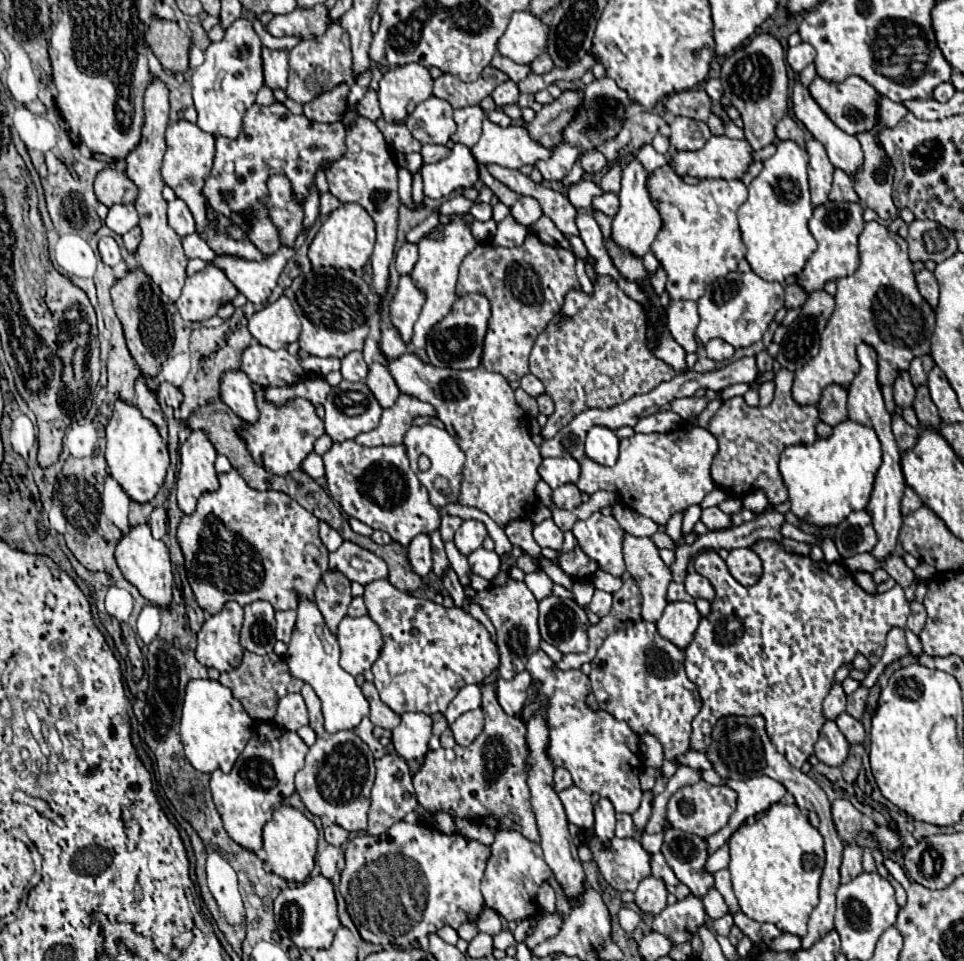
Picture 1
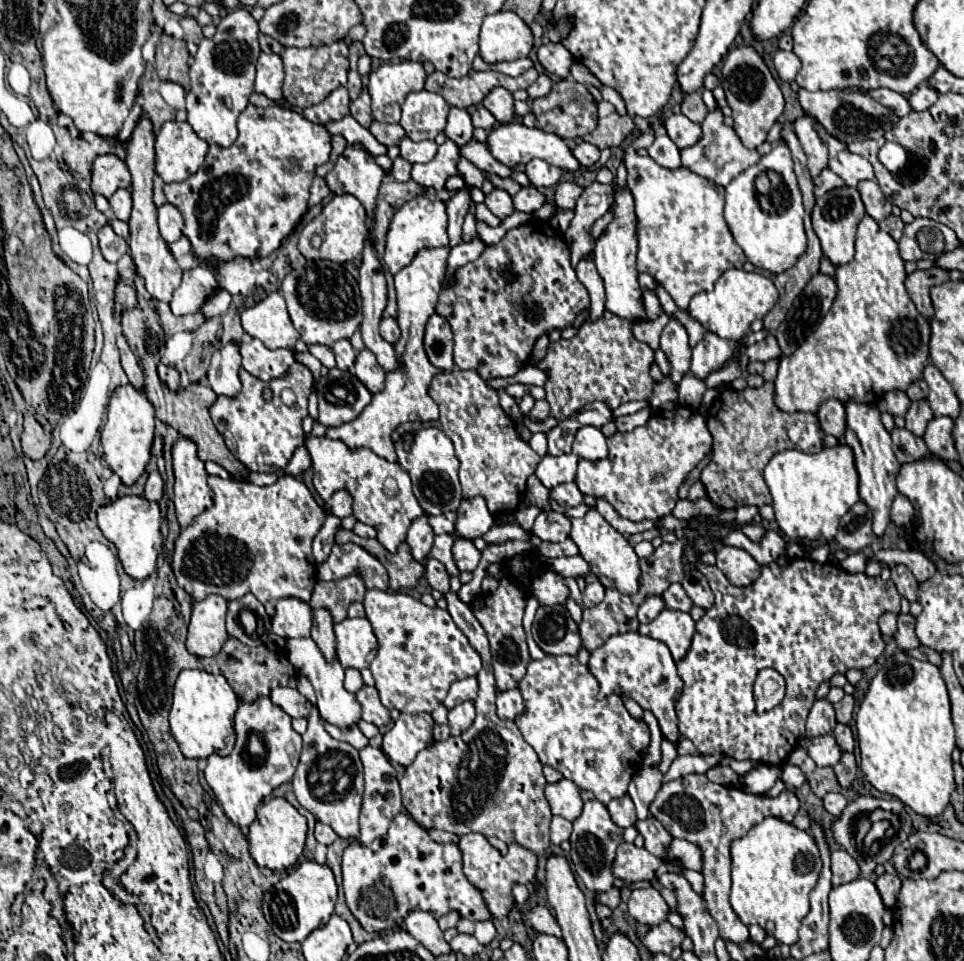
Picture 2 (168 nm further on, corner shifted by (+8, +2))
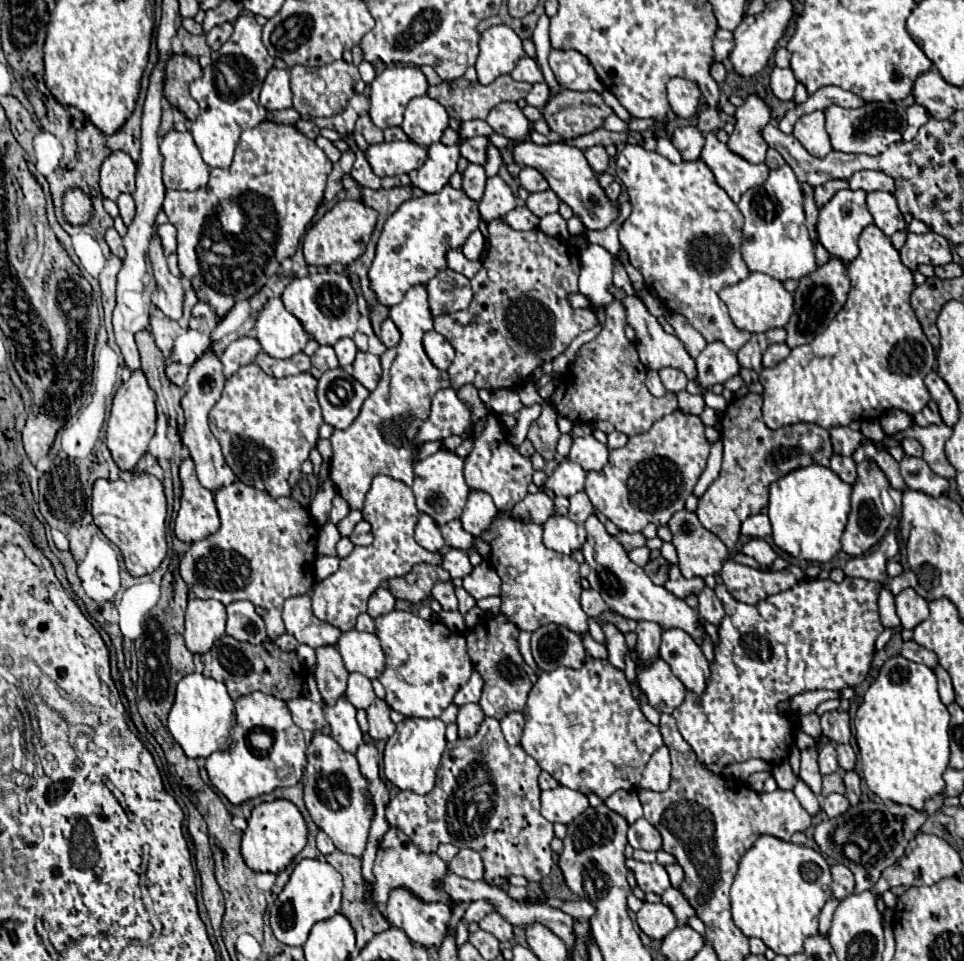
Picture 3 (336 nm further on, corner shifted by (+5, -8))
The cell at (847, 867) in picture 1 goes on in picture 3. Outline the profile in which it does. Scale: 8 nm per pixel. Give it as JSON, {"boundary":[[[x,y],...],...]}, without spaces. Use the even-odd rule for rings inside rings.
{"boundary":[[[833,865],[831,867],[831,875],[833,875],[833,895],[837,899],[843,899],[847,895],[853,893],[853,887],[855,887],[855,879],[853,879],[853,873],[845,867],[845,865]]]}

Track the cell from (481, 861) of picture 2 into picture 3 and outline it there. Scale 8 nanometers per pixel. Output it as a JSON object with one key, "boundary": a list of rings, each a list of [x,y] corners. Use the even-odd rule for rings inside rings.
{"boundary":[[[461,849],[449,863],[449,869],[455,871],[455,875],[465,879],[483,879],[483,859],[475,849]]]}

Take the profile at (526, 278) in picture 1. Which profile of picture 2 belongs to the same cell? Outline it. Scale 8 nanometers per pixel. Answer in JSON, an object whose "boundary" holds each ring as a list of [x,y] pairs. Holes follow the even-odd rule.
{"boundary":[[[532,219],[526,225],[506,231],[500,243],[490,245],[482,255],[456,271],[456,285],[442,289],[436,313],[442,315],[454,333],[454,363],[458,369],[474,369],[482,379],[510,377],[530,359],[532,347],[540,335],[574,325],[576,315],[590,307],[586,287],[578,281],[570,265],[570,249],[554,227],[546,221]]]}

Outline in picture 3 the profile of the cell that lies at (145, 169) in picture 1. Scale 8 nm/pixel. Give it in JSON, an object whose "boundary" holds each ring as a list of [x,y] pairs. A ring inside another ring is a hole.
{"boundary":[[[155,233],[149,243],[149,259],[153,265],[155,281],[157,281],[157,293],[153,297],[153,303],[171,319],[181,317],[183,309],[183,283],[179,277],[175,277],[167,267],[167,257],[163,255],[163,247],[159,243],[159,235]]]}

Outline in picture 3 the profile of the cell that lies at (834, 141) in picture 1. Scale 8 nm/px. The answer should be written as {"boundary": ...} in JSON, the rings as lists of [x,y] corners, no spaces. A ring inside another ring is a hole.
{"boundary":[[[857,171],[851,179],[849,179],[851,189],[863,189],[863,191],[889,191],[893,193],[895,189],[895,181],[891,177],[887,177],[885,173],[879,171]]]}

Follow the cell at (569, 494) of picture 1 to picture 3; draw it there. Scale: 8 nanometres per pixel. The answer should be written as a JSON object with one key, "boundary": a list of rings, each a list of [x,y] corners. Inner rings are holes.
{"boundary":[[[581,491],[581,493],[575,493],[573,497],[569,497],[569,511],[567,511],[567,517],[575,523],[585,523],[585,519],[593,513],[593,505],[591,501],[587,499],[587,495]]]}

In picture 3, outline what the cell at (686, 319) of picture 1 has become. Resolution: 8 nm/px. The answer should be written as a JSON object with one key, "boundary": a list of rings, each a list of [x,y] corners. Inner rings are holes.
{"boundary":[[[665,367],[663,371],[659,371],[659,375],[661,375],[661,381],[663,381],[665,389],[673,391],[673,393],[683,391],[687,387],[687,383],[689,383],[687,375],[683,375],[683,371],[679,371],[675,367]]]}

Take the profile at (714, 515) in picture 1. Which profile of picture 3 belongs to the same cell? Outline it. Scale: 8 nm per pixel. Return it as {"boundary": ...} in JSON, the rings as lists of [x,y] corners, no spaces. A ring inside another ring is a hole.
{"boundary":[[[749,539],[745,543],[745,553],[757,561],[761,561],[761,565],[771,565],[775,561],[775,551],[771,549],[771,545],[763,539]]]}

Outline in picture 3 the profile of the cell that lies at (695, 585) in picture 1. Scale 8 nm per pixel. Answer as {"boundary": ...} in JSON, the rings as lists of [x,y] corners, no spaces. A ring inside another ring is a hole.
{"boundary":[[[705,587],[705,589],[697,595],[697,599],[699,599],[699,605],[697,605],[699,615],[701,615],[705,621],[709,621],[709,623],[719,625],[721,619],[723,619],[723,615],[725,615],[725,611],[723,611],[723,605],[721,605],[721,601],[717,599],[715,591],[709,589],[709,587]]]}

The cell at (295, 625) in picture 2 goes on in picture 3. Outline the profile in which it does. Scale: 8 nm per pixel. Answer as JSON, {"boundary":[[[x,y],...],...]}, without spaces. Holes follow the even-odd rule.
{"boundary":[[[299,595],[285,601],[283,623],[287,635],[295,637],[299,643],[305,643],[313,649],[321,645],[335,645],[341,637],[341,631],[337,627],[327,625],[313,615],[309,595]]]}

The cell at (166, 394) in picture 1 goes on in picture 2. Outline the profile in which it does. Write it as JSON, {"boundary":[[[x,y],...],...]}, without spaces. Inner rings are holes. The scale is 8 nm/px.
{"boundary":[[[160,363],[160,365],[158,365],[158,375],[160,375],[160,379],[168,385],[168,389],[172,389],[172,391],[178,389],[178,385],[180,385],[180,373],[178,373],[178,369]]]}

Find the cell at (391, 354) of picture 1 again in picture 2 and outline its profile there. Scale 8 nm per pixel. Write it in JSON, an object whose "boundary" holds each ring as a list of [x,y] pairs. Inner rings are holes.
{"boundary":[[[392,317],[382,319],[382,323],[380,323],[380,335],[382,335],[388,343],[394,345],[394,343],[398,341],[398,337],[400,337],[400,327],[398,327],[396,319],[392,319]]]}

